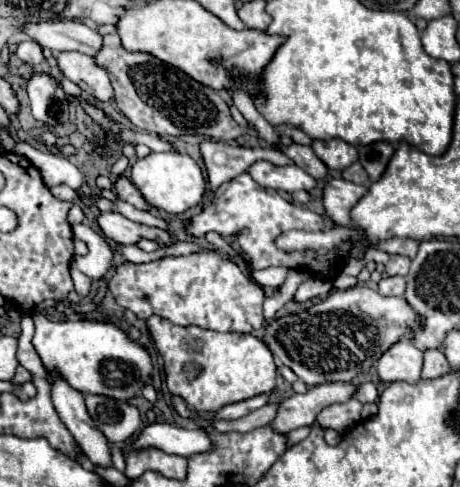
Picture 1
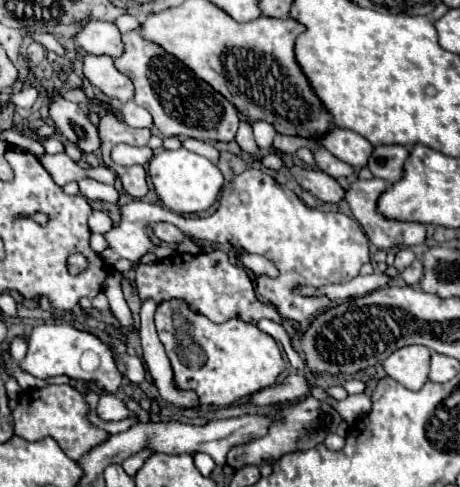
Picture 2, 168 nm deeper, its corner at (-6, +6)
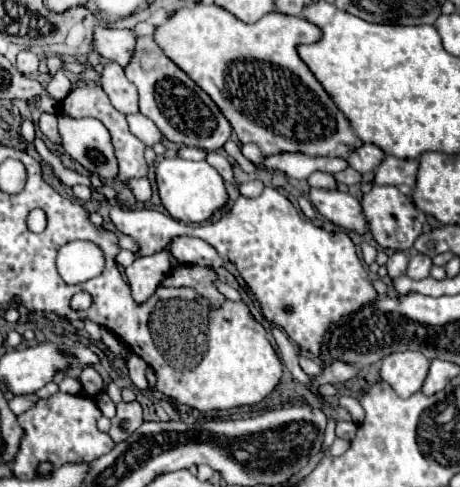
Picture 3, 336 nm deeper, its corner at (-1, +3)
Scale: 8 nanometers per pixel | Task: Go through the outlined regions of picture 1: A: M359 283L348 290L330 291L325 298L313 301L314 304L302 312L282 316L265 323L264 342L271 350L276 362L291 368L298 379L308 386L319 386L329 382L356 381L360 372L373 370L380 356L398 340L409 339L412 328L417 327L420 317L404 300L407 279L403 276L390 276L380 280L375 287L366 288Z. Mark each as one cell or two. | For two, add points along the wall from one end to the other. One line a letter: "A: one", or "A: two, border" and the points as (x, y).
A: two, border (375, 286), (381, 295), (402, 297)

